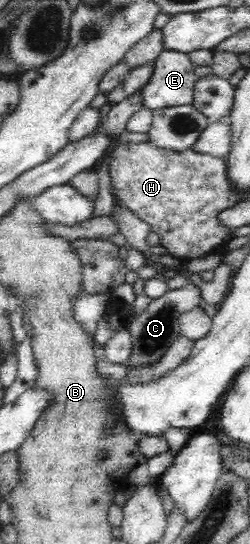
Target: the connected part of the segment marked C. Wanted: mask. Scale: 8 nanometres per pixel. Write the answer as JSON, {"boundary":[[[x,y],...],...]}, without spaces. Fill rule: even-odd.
{"boundary":[[[189,281],[185,286],[165,292],[161,298],[151,300],[146,308],[138,314],[128,329],[131,331],[131,339],[133,339],[133,353],[130,360],[125,364],[129,368],[137,368],[137,366],[147,366],[157,362],[163,354],[166,354],[169,345],[181,335],[179,326],[179,317],[193,308],[197,308],[201,304],[201,287],[195,285],[193,281]]]}

